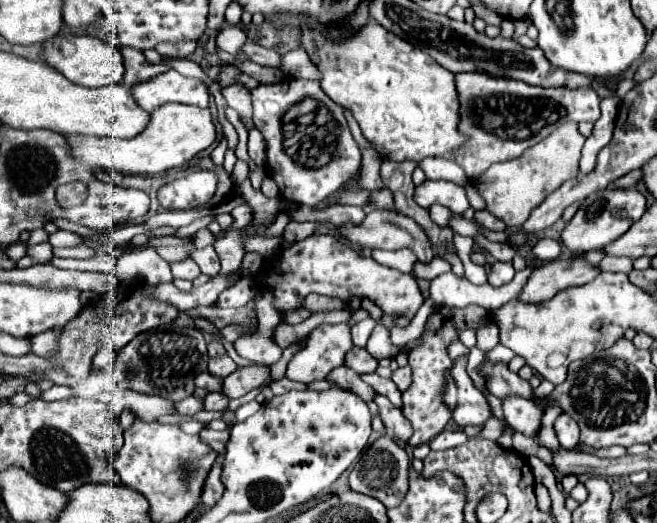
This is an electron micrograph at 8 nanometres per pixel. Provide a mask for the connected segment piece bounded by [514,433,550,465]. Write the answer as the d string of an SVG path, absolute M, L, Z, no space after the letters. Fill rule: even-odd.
M516 433L514 449L516 449L518 453L524 453L526 457L536 455L536 457L538 457L538 459L542 459L546 465L550 465L550 453L548 453L544 447L536 445L536 443L534 443L534 439L532 439L532 437L528 437L528 435L524 435L524 433Z

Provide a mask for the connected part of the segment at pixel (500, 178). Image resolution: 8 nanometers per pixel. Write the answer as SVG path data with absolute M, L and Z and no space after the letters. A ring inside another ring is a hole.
M574 121L558 125L554 133L542 139L538 145L526 149L520 157L504 163L494 163L486 173L480 177L480 197L486 201L486 209L504 221L508 227L522 225L526 217L538 207L548 193L558 189L564 181L574 179L578 175L578 161L580 149L584 145L584 137L578 133Z

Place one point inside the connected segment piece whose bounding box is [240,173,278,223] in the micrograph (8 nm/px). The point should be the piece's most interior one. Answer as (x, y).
(265, 209)

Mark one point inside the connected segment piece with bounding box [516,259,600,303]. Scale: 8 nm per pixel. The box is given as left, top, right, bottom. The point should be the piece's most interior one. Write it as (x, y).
(548, 278)

